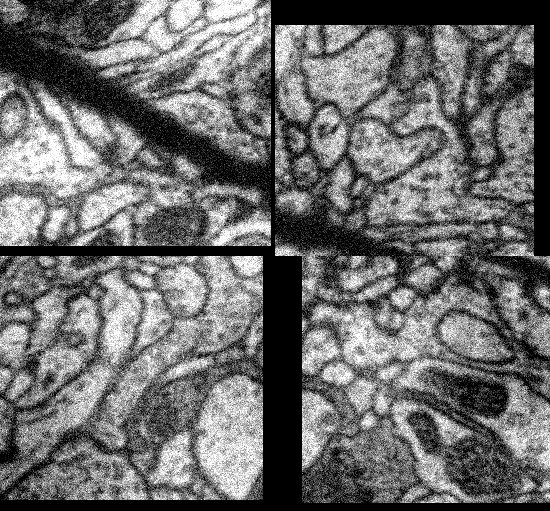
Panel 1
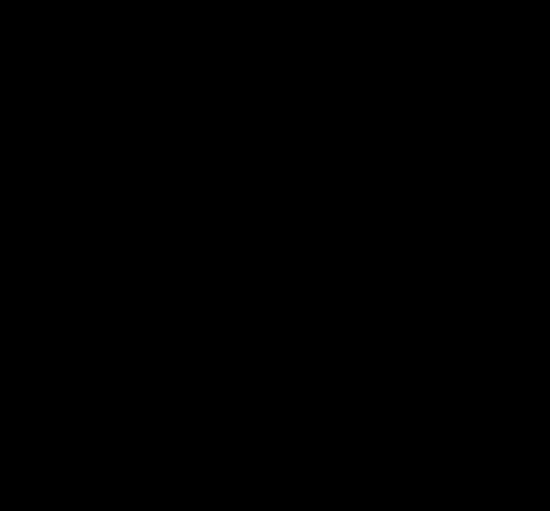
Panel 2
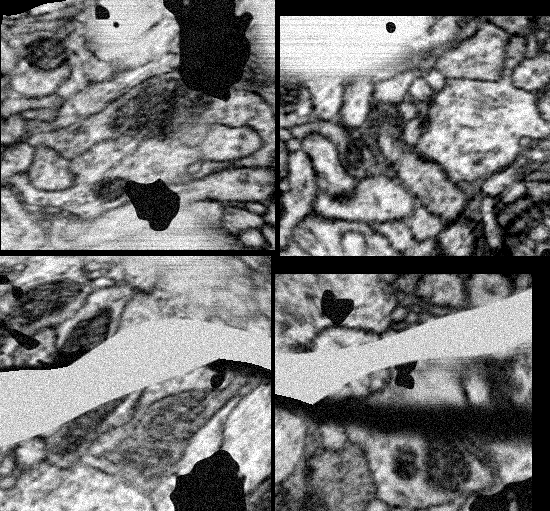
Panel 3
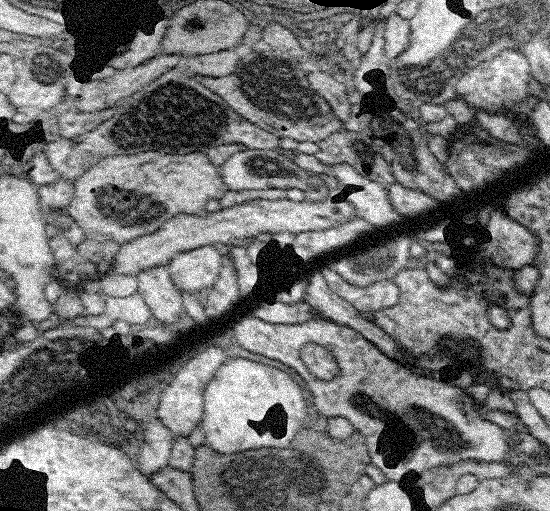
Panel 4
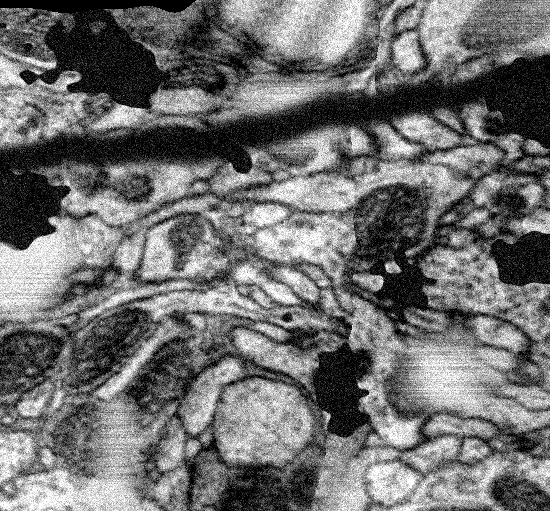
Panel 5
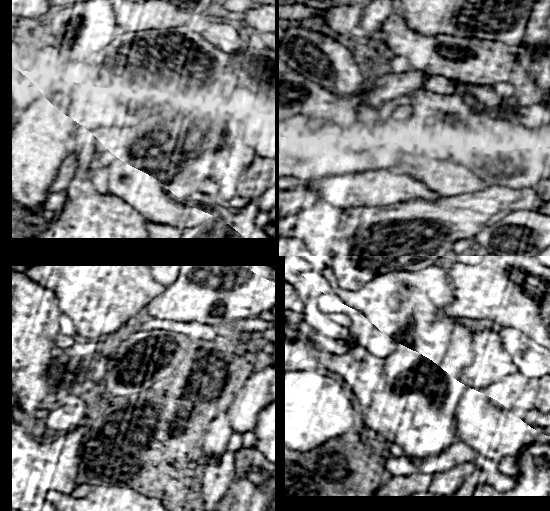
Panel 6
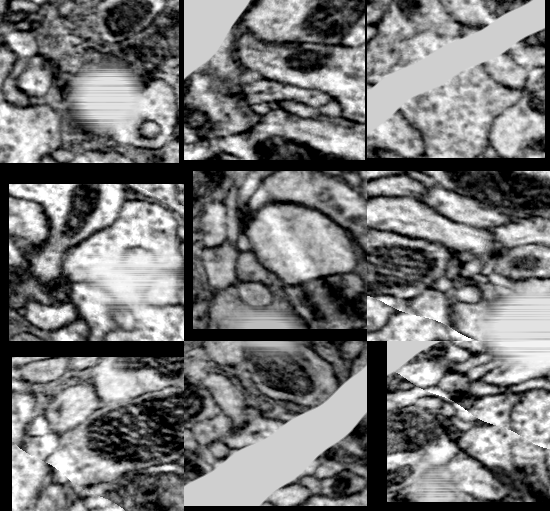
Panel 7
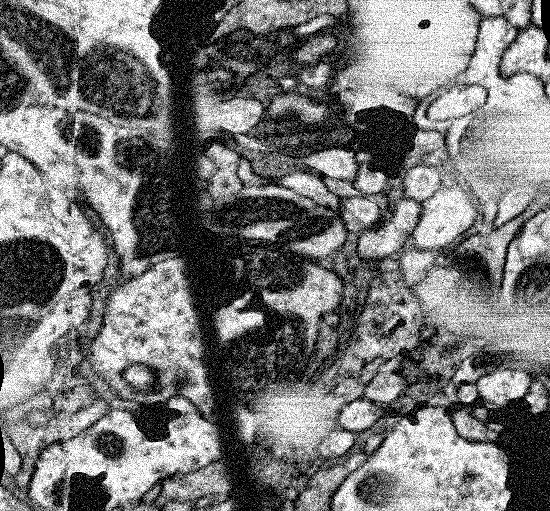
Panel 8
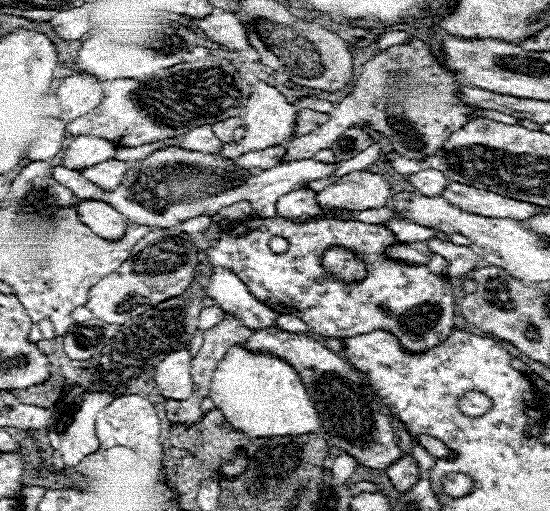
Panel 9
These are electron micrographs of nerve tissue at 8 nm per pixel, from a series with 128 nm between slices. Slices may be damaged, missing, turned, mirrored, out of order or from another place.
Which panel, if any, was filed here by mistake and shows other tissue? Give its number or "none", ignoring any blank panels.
8

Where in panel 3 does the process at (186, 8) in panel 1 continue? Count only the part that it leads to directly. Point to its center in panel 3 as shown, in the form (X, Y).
(154, 43)

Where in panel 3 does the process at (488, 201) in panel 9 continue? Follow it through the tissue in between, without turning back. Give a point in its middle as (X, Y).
(377, 198)

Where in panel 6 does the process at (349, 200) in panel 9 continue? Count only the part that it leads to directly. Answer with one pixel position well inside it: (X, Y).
(285, 203)

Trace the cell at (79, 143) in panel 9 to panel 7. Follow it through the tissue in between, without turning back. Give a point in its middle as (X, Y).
(76, 510)

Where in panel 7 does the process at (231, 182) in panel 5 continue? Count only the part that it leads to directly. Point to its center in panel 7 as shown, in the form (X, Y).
(456, 384)

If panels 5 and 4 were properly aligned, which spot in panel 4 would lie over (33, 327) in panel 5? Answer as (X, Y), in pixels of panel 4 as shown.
(53, 347)

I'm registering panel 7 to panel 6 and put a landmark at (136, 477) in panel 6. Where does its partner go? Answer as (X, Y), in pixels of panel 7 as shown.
(124, 131)

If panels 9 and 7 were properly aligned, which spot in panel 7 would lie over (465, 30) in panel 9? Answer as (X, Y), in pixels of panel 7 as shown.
(280, 29)

